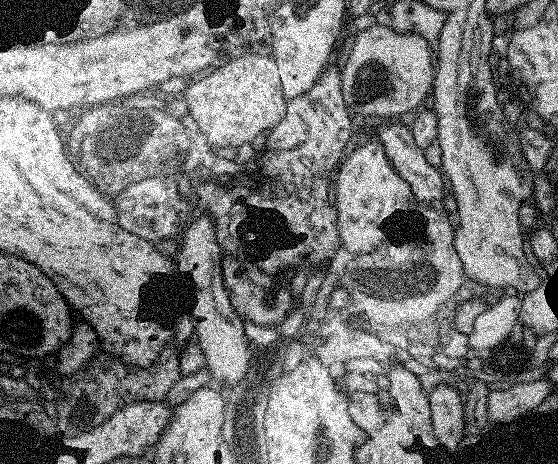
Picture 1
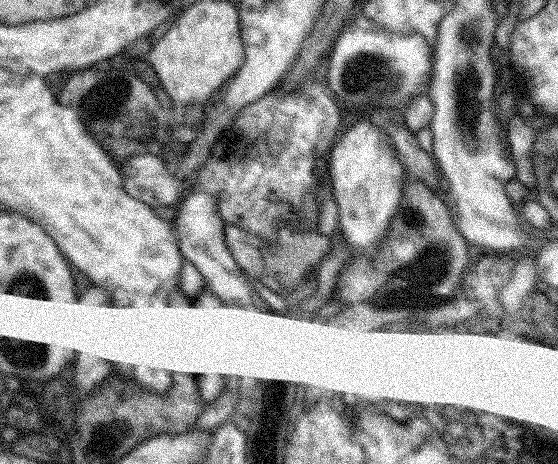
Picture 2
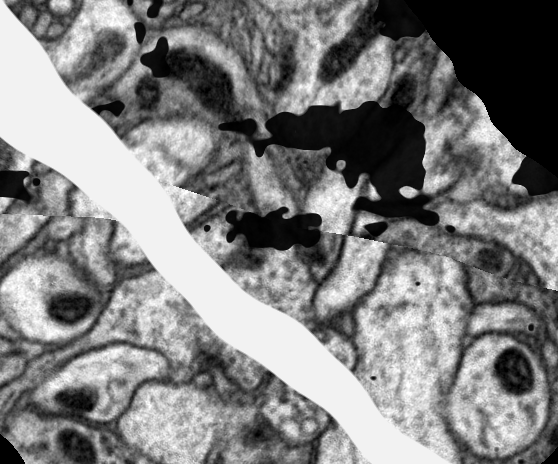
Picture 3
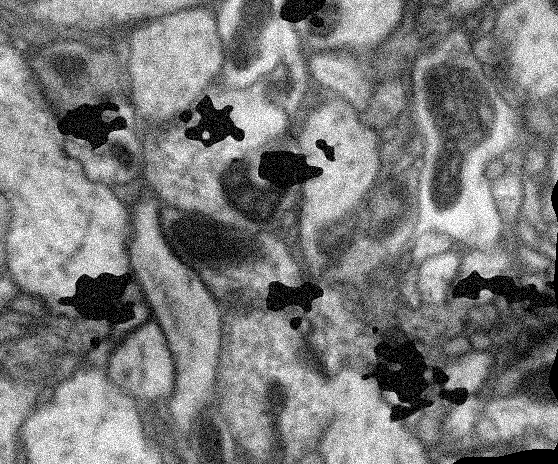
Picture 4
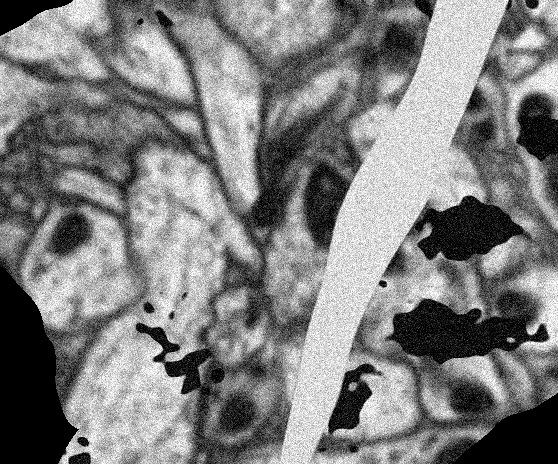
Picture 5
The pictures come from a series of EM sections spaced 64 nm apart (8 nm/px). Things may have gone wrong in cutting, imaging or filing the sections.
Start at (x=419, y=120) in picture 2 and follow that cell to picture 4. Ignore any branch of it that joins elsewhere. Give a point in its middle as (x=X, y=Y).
(x=388, y=101)

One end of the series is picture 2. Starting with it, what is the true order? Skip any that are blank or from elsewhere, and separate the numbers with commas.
2, 1, 3, 5, 4

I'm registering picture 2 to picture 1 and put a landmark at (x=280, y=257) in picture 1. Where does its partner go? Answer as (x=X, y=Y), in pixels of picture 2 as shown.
(x=288, y=231)

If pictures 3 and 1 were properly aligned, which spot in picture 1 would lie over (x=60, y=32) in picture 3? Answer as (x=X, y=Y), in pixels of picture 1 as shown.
(x=518, y=219)

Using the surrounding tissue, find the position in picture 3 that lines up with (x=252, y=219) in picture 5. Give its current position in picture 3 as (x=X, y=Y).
(x=330, y=263)

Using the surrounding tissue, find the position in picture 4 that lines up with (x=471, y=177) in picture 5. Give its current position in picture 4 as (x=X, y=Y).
(x=368, y=155)

